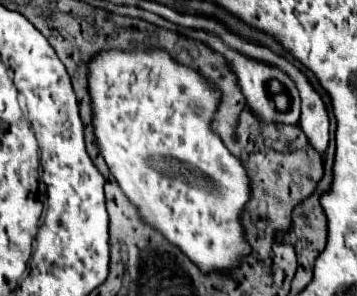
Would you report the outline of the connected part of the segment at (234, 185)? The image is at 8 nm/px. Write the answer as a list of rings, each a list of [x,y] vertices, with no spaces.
[[[110,50],[98,54],[90,62],[88,82],[96,142],[122,192],[140,208],[142,218],[176,244],[200,270],[212,272],[236,266],[250,250],[238,220],[238,214],[250,196],[250,182],[244,166],[210,130],[220,92],[208,80],[200,78],[196,70],[174,62],[164,50],[154,50],[150,54]]]

